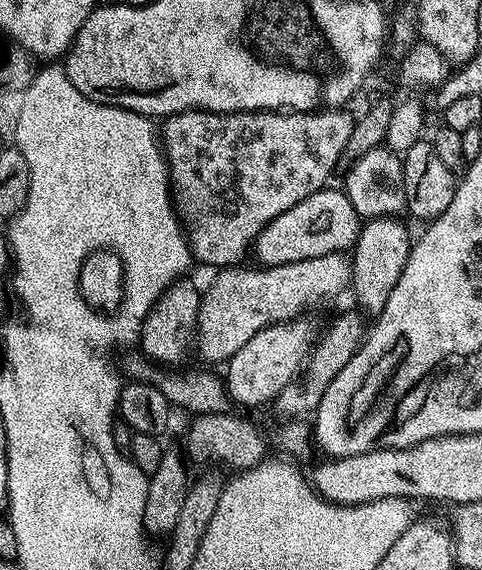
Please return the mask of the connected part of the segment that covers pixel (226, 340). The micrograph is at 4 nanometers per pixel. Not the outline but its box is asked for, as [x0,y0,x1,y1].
[194,251,352,364]

